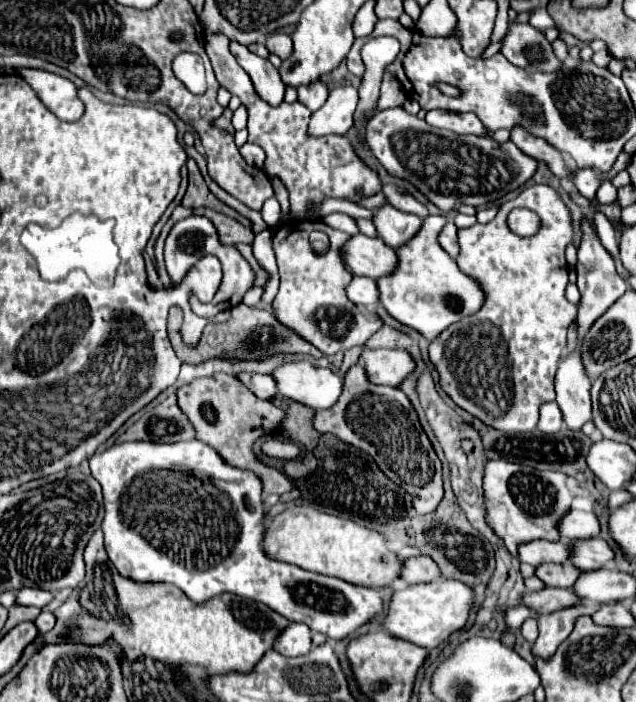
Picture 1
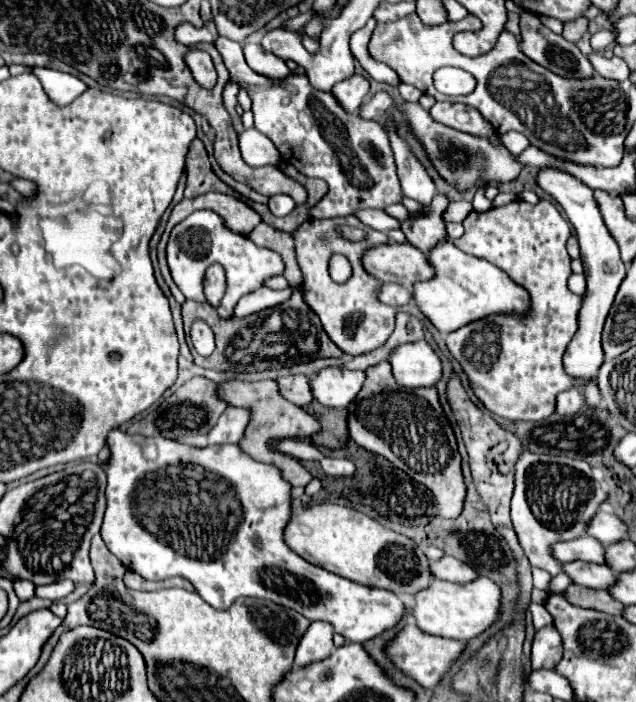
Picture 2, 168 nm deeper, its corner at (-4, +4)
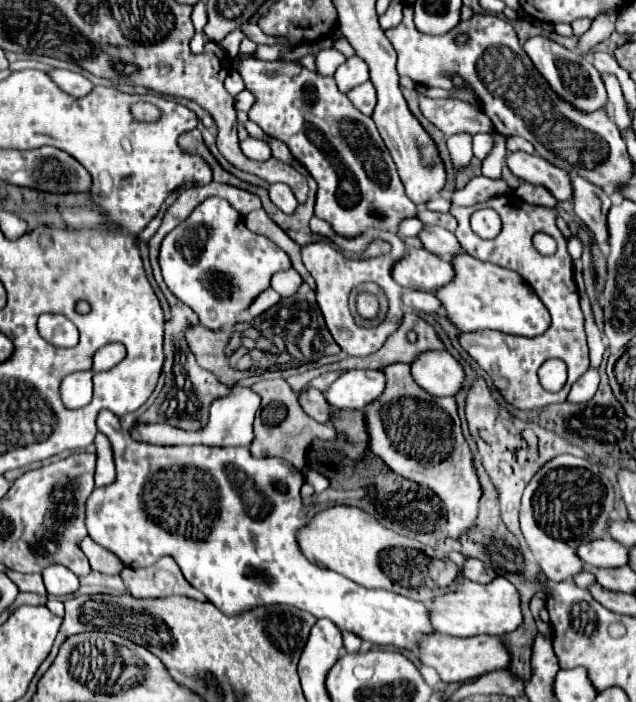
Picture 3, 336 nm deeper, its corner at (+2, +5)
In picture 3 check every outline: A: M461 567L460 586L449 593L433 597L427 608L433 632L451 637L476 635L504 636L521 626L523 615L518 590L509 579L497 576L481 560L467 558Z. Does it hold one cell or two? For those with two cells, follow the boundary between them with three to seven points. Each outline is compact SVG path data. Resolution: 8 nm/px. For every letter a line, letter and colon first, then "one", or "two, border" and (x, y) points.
A: two, border (496, 575), (484, 583), (460, 579)

